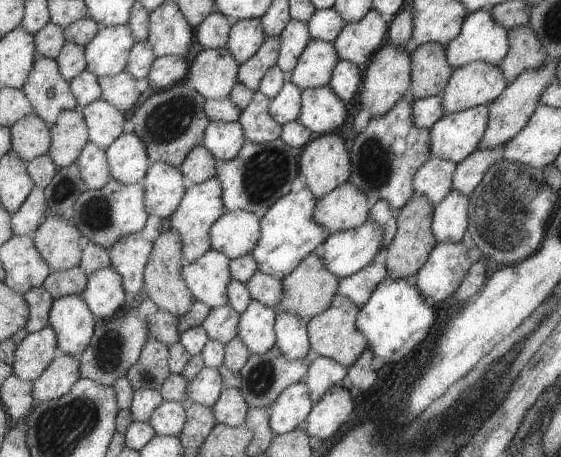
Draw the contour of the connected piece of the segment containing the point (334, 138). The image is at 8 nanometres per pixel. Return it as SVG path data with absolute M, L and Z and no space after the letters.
M324 134L315 136L314 139L303 149L300 156L300 174L306 178L306 188L323 198L337 187L344 185L350 180L353 170L352 151L345 146L345 139L337 134Z

